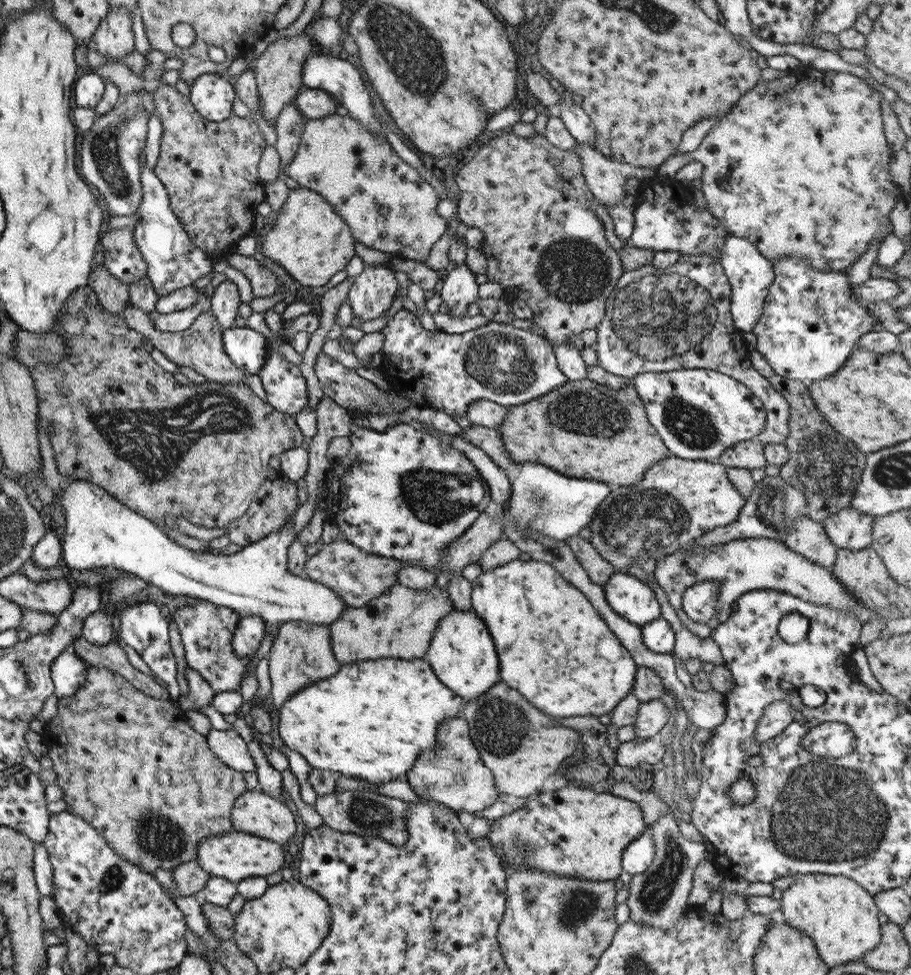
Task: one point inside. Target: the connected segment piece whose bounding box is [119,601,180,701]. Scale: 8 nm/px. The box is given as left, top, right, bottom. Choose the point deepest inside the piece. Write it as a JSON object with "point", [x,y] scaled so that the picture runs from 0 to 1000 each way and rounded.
{"point":[155,642]}

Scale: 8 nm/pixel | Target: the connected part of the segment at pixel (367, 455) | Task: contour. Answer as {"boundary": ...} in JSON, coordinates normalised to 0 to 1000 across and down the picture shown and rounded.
{"boundary":[[[438,434],[432,437],[424,438],[422,441],[414,442],[405,439],[394,439],[390,436],[384,436],[383,461],[379,468],[362,473],[362,479],[359,480],[356,488],[357,506],[355,509],[355,521],[359,525],[359,530],[362,531],[373,544],[373,550],[379,556],[387,558],[390,562],[403,568],[409,568],[423,572],[438,573],[438,575],[449,575],[460,577],[462,583],[467,585],[476,585],[483,583],[484,567],[491,563],[491,559],[504,551],[513,541],[517,539],[519,534],[530,525],[530,521],[535,518],[537,512],[533,496],[528,492],[524,482],[519,479],[518,474],[513,472],[506,464],[502,464],[499,459],[491,457],[491,455],[480,451],[467,444],[460,443],[453,437],[447,434]]]}

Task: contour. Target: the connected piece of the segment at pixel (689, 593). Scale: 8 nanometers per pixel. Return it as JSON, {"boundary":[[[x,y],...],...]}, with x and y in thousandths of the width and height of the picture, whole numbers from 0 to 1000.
{"boundary":[[[772,595],[750,605],[748,625],[759,638],[774,641],[777,635],[787,632],[789,598]]]}

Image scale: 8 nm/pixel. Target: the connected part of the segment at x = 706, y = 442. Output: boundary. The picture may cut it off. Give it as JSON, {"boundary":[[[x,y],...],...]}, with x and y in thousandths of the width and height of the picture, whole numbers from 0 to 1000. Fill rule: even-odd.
{"boundary":[[[744,378],[732,382],[708,382],[693,389],[705,411],[709,431],[719,439],[730,459],[739,469],[759,472],[778,472],[801,457],[822,450],[828,451],[840,436],[840,421],[836,413],[809,390],[776,378]]]}

